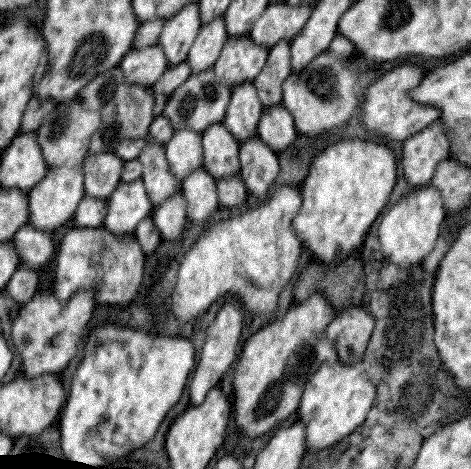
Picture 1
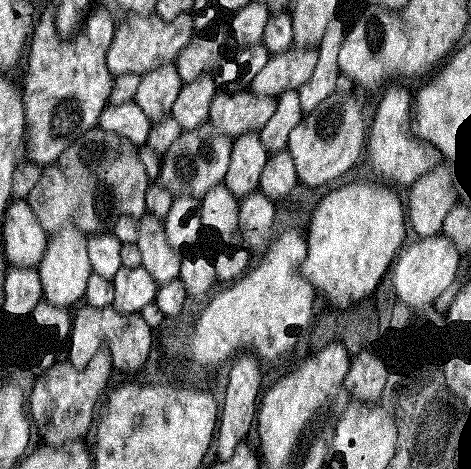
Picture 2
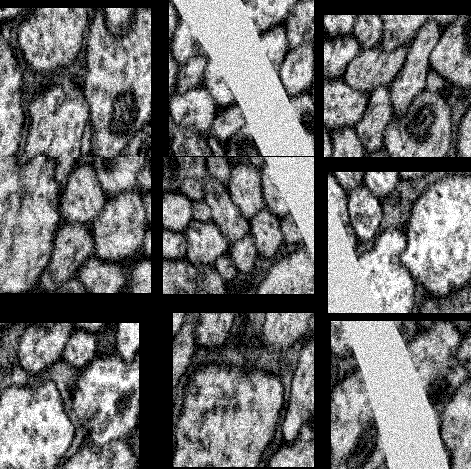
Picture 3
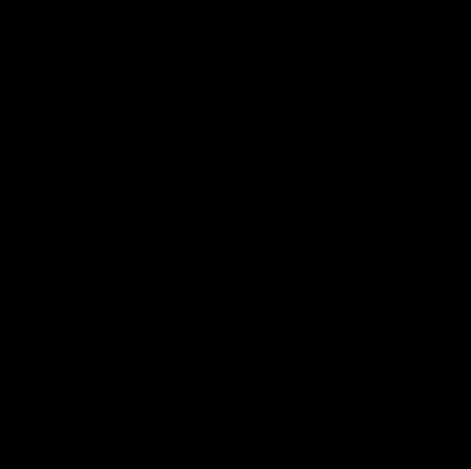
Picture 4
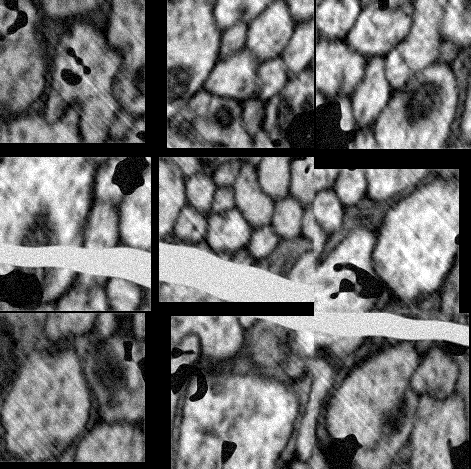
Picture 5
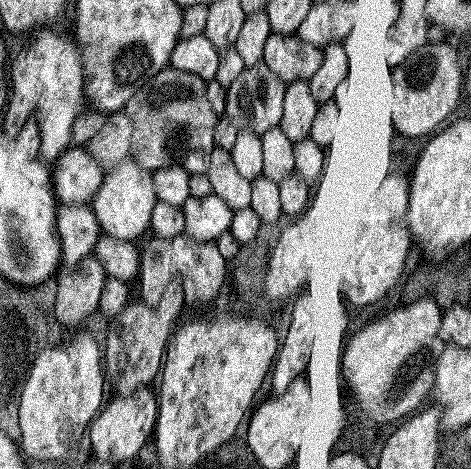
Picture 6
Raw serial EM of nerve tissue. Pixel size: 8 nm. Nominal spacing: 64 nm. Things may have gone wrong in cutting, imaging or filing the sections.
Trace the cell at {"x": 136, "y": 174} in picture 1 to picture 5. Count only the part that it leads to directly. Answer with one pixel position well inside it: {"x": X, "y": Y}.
{"x": 224, "y": 197}

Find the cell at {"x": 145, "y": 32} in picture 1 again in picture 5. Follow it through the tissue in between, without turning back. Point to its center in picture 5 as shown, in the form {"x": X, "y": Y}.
{"x": 234, "y": 37}

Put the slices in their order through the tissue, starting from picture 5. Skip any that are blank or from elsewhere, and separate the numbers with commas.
5, 6, 2, 3, 1

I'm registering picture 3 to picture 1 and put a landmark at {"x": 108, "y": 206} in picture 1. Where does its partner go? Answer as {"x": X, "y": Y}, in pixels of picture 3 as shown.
{"x": 186, "y": 241}

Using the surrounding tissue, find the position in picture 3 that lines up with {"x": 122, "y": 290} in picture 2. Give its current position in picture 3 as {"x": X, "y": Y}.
{"x": 195, "y": 241}

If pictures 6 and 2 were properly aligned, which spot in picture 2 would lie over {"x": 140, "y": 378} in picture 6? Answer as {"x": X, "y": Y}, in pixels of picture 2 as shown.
{"x": 70, "y": 427}

